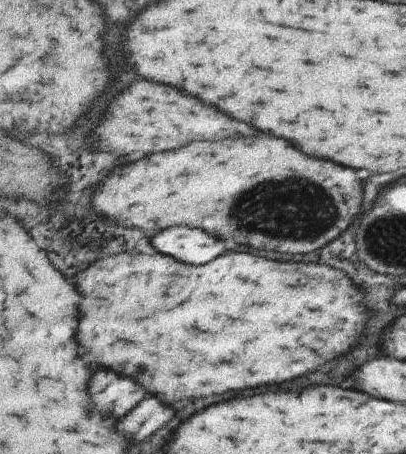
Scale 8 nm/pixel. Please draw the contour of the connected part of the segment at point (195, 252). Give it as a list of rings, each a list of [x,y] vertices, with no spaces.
[[[182,226],[162,230],[158,232],[158,238],[154,234],[152,246],[162,254],[184,260],[186,264],[204,264],[226,252],[226,244],[222,240],[210,236],[208,232]]]

